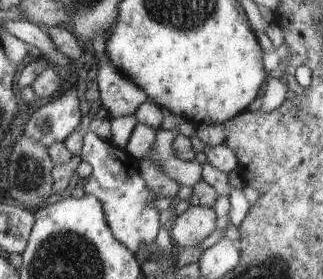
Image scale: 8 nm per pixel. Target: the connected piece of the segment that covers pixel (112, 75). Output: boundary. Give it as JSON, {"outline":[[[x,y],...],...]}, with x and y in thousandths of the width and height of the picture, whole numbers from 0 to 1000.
{"outline":[[[310,104],[285,140],[285,168],[303,201],[303,269],[294,290],[310,326],[310,362],[347,423],[415,412],[427,380],[464,362],[464,348],[433,312],[421,312],[372,247],[353,240],[328,190],[328,136],[331,111]]]}

